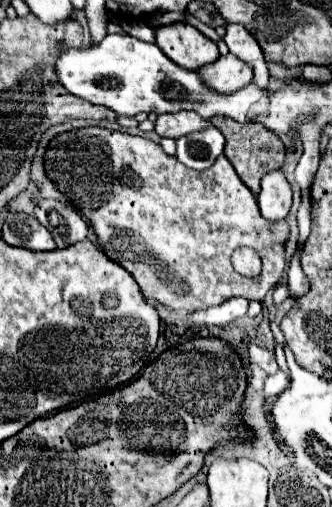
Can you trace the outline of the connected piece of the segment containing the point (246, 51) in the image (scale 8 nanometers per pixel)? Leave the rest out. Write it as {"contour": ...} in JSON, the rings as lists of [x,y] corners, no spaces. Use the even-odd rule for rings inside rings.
{"contour":[[[226,25],[224,41],[232,55],[236,55],[244,63],[252,65],[252,71],[254,71],[252,83],[258,85],[260,89],[266,89],[268,87],[268,67],[266,67],[262,49],[256,43],[256,39],[242,25]]]}

